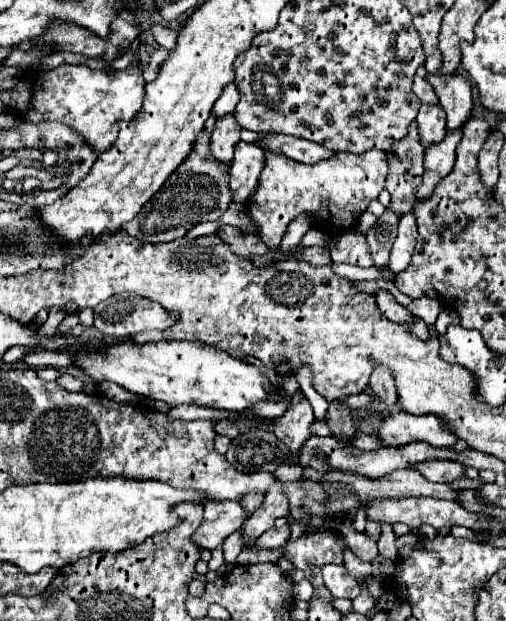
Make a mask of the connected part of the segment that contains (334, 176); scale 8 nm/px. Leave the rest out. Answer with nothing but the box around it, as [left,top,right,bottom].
[247,150,389,268]

